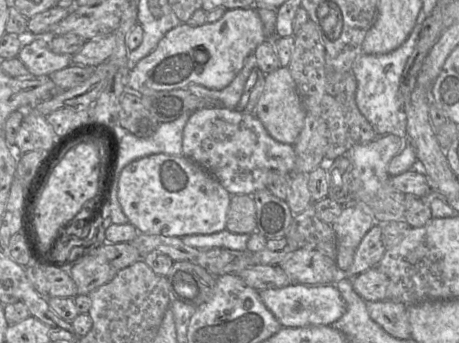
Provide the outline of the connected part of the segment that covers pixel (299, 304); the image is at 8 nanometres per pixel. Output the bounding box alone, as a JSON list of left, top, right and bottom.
[259,284,346,327]

